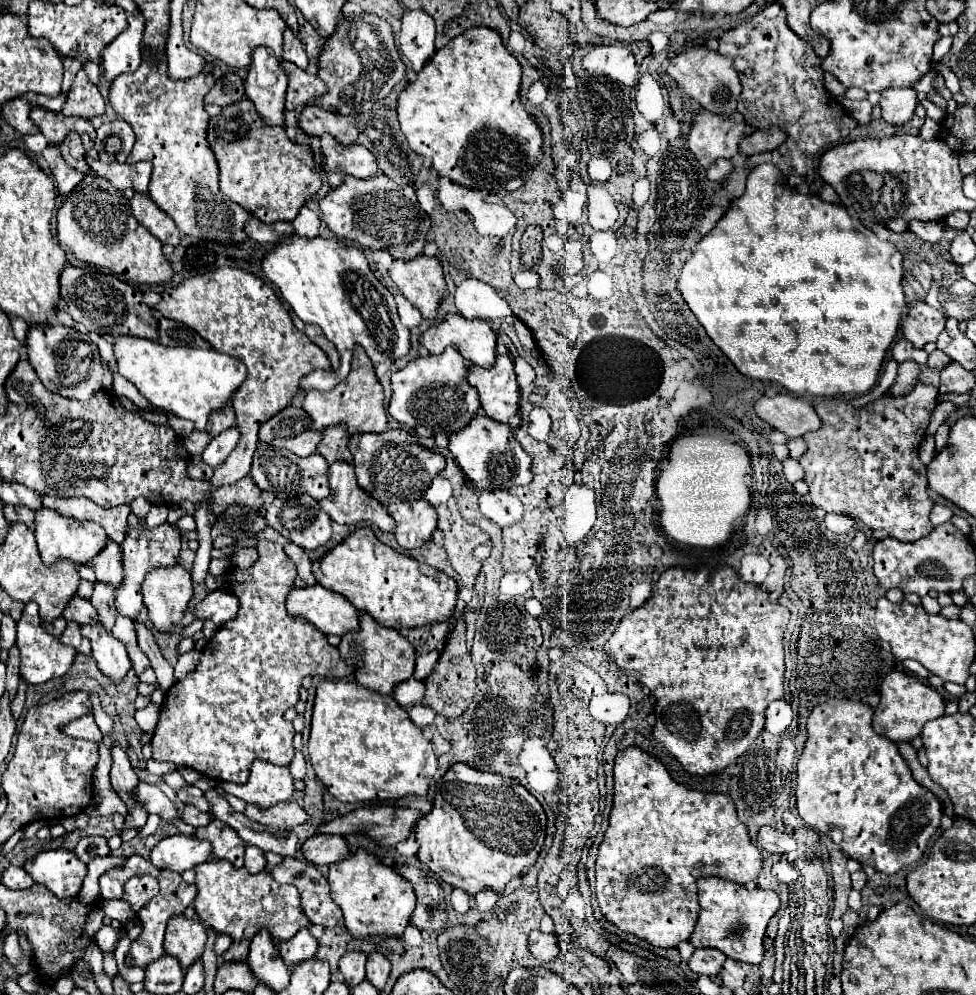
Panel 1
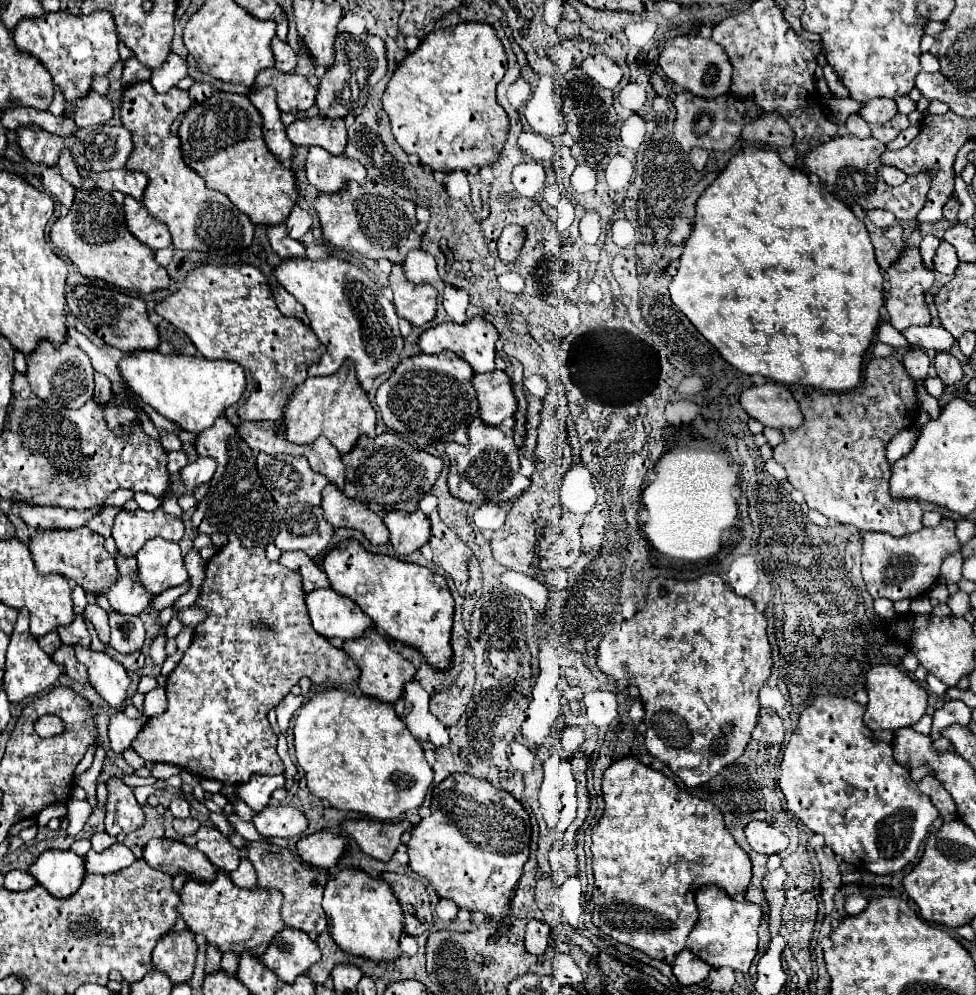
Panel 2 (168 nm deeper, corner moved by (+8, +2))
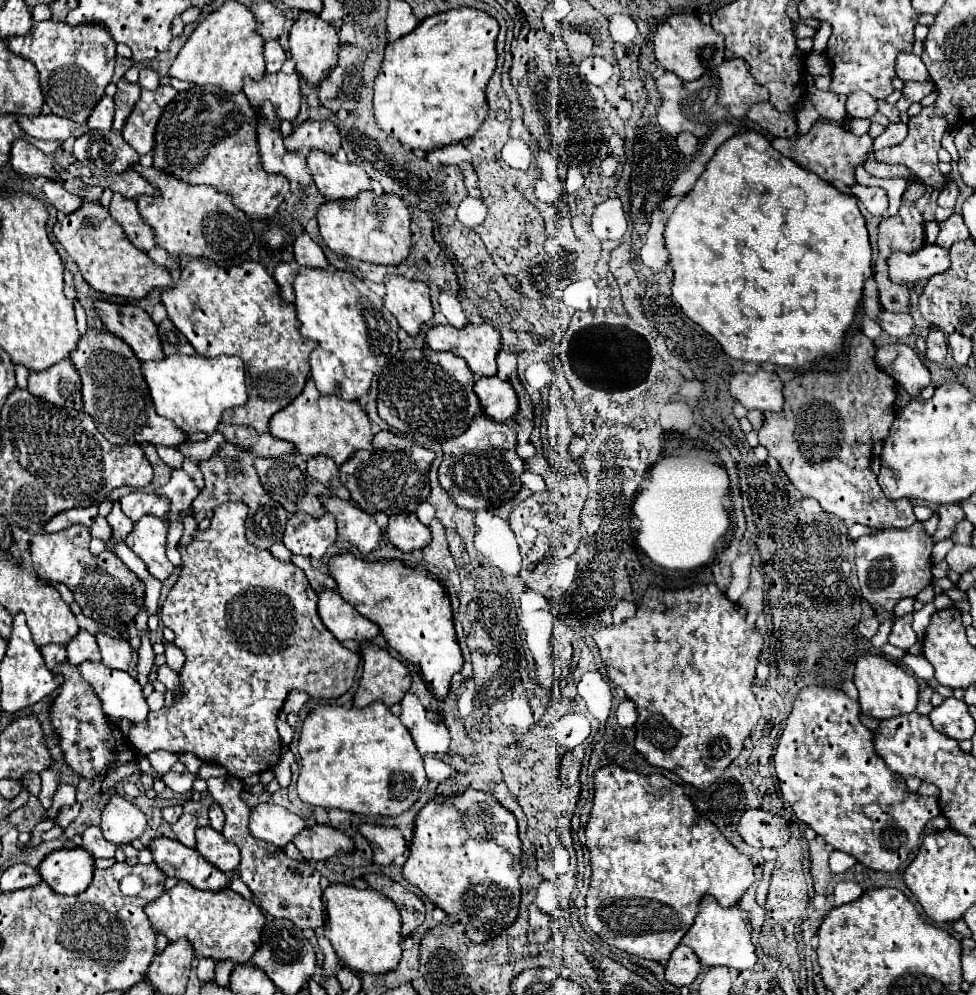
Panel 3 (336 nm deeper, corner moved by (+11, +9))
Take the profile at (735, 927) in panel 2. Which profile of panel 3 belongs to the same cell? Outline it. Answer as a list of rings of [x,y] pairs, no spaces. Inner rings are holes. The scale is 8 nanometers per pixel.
[[[704,895],[700,901],[700,909],[696,915],[694,925],[682,939],[682,945],[688,945],[700,959],[702,967],[716,967],[726,965],[734,969],[750,969],[756,963],[756,947],[752,943],[752,927],[748,913],[740,907],[724,909],[712,895]]]

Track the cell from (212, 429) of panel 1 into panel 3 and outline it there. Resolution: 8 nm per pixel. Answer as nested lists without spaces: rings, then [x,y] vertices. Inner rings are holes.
[[[222,443],[214,455],[208,461],[200,463],[200,471],[204,475],[204,489],[194,499],[192,509],[194,511],[214,511],[218,505],[226,501],[240,501],[248,507],[248,519],[246,519],[246,539],[260,549],[268,549],[272,543],[282,541],[284,525],[286,525],[286,511],[280,503],[276,503],[264,487],[258,481],[258,473],[254,467],[254,453],[248,453],[236,443]]]

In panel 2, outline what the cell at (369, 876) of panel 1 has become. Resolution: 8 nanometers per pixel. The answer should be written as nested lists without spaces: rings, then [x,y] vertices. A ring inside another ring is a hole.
[[[345,868],[329,878],[323,894],[323,910],[329,918],[329,934],[343,952],[375,962],[389,962],[401,954],[399,936],[403,934],[403,912],[383,880],[369,878],[369,874],[355,868]]]

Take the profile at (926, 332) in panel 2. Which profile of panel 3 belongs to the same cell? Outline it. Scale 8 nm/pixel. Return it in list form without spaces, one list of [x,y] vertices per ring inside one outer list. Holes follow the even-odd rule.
[[[882,311],[880,315],[880,327],[894,337],[910,337],[916,329],[916,323],[910,315],[906,313],[890,313],[890,311]]]

